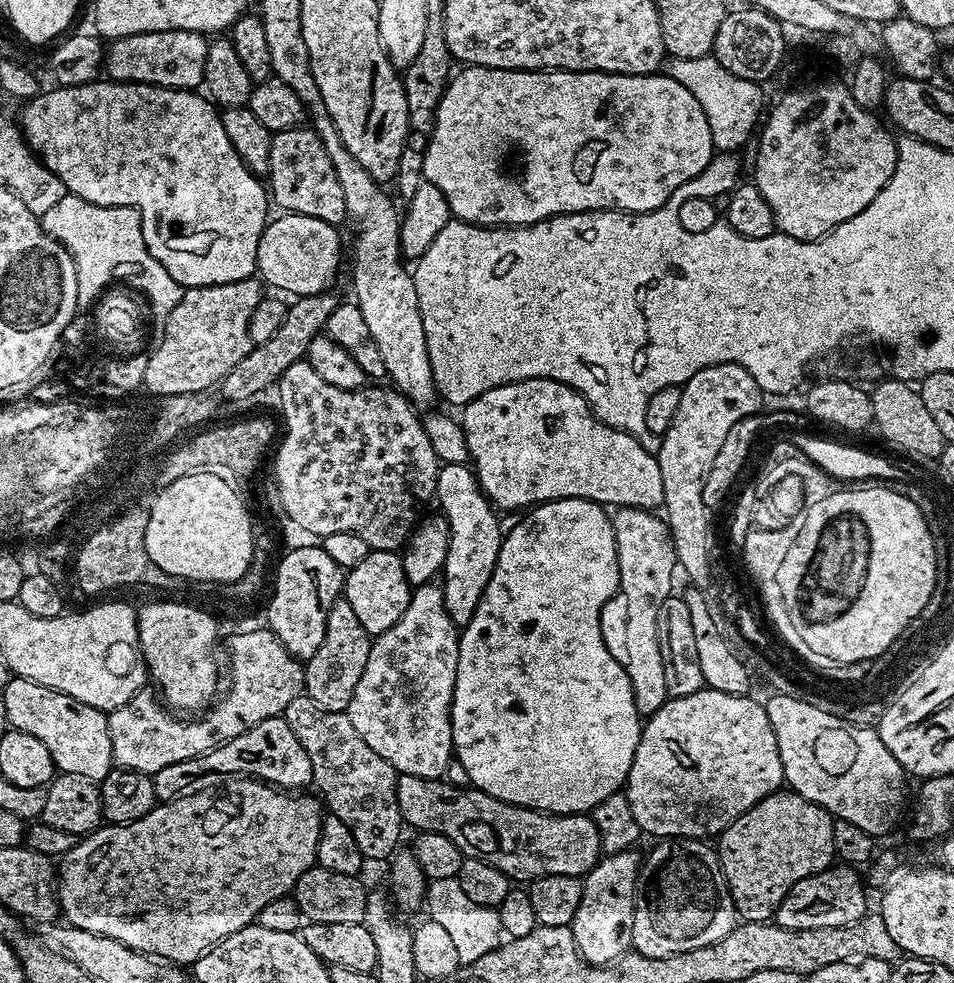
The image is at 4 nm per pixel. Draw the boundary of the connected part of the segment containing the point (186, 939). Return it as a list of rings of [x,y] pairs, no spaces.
[[[228,774],[221,780],[224,781],[213,788],[200,788],[197,792],[189,791],[184,794],[189,796],[181,795],[175,800],[157,803],[156,807],[150,810],[150,814],[134,822],[101,826],[95,832],[77,839],[76,845],[58,864],[58,908],[63,919],[76,928],[90,930],[90,934],[114,938],[130,946],[135,952],[144,952],[148,956],[155,956],[177,966],[191,966],[203,952],[210,950],[219,940],[253,923],[258,910],[262,910],[266,902],[274,902],[274,898],[289,895],[295,889],[298,878],[302,878],[302,874],[316,864],[320,827],[324,821],[321,801],[315,795],[312,797],[304,796],[308,794],[293,794],[291,791],[265,784],[263,780],[253,780],[250,776]]]

